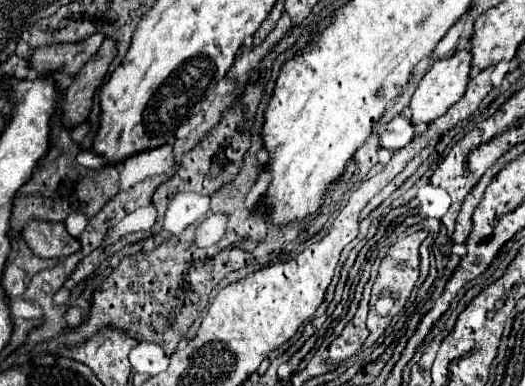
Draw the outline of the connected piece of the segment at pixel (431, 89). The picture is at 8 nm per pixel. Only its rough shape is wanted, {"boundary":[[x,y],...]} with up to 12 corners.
{"boundary":[[471,53],[439,59],[419,81],[411,123],[431,123],[469,83]]}

